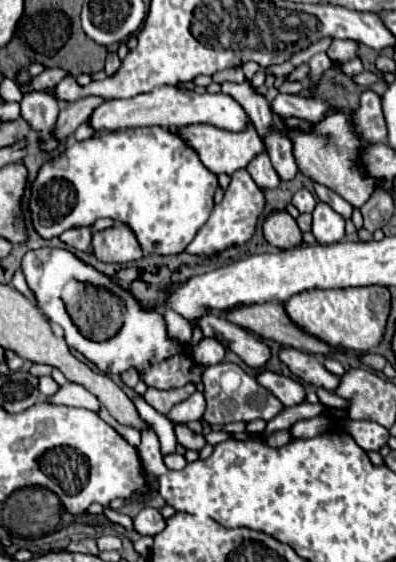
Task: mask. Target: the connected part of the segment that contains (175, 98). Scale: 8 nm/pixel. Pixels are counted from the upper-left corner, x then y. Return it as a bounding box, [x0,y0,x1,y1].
[89,85,249,131]

